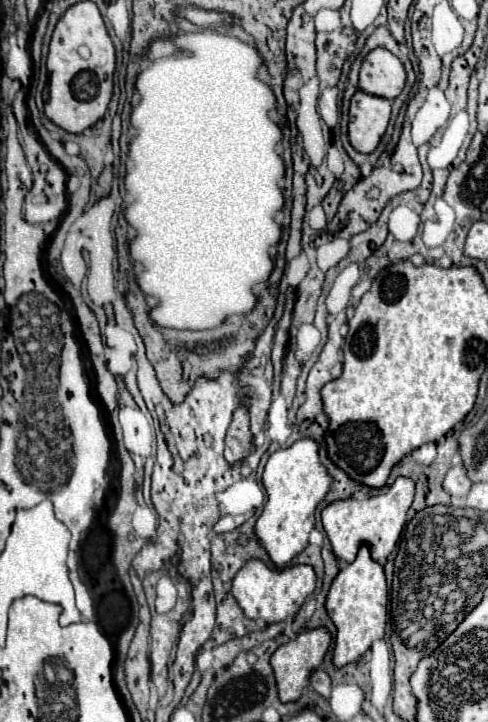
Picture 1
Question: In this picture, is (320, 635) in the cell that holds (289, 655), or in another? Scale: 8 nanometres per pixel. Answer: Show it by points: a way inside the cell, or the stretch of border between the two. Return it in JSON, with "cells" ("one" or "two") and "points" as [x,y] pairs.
{"cells":"one","points":[[308,647]]}

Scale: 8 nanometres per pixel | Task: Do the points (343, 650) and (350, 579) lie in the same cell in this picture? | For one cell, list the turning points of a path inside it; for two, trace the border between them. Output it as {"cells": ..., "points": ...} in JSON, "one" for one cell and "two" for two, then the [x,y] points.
{"cells":"one","points":[[346,589]]}

